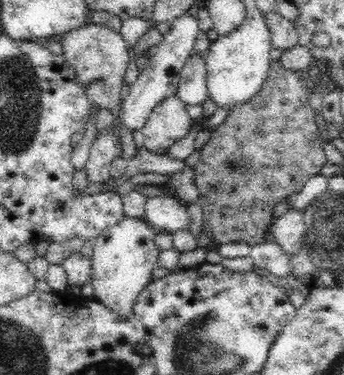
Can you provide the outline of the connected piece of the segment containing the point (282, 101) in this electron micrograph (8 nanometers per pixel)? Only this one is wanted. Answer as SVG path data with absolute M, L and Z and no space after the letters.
M271 61L268 76L264 80L264 85L260 87L252 98L235 104L228 113L226 120L218 126L215 135L200 150L200 158L194 167L195 184L199 190L199 201L203 206L204 219L209 222L209 230L213 234L216 243L234 242L244 240L249 245L258 244L263 241L263 236L269 232L271 225L272 208L280 201L283 201L290 193L296 192L312 175L320 174L322 166L327 163L326 154L322 149L324 142L320 139L318 127L316 127L316 117L314 111L309 106L310 92L307 92L307 78L300 71L288 70L279 61Z

